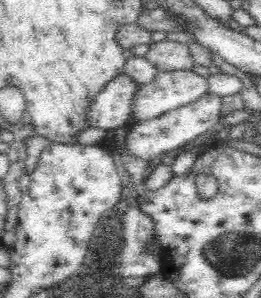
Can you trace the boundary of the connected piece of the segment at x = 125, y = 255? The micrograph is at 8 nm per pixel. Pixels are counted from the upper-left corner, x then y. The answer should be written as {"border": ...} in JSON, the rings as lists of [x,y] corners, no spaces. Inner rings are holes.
{"border":[[[139,203],[128,205],[123,225],[124,241],[117,253],[119,266],[113,267],[113,275],[159,277],[164,258],[153,217]]]}

